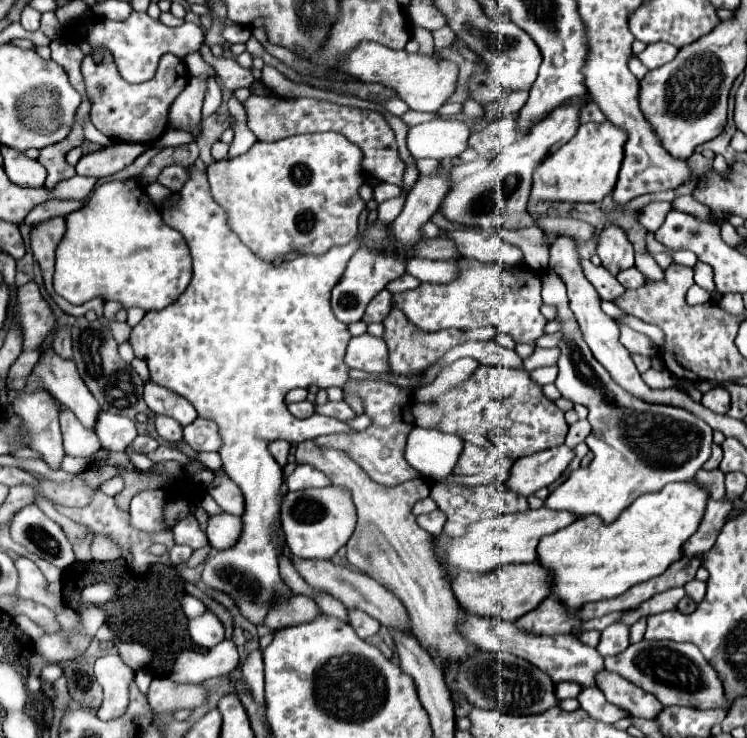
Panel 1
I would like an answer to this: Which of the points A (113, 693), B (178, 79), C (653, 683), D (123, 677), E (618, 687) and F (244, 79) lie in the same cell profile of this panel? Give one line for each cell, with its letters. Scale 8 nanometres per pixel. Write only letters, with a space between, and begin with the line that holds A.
A D
B
C
E
F

